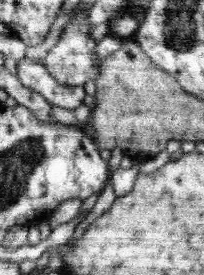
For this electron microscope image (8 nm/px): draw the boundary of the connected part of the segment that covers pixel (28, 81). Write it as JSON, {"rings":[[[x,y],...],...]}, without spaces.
{"rings":[[[22,58],[17,63],[18,79],[32,91],[40,93],[51,105],[62,107],[62,109],[76,109],[84,104],[83,87],[65,86],[56,81],[48,72],[43,62]]]}

